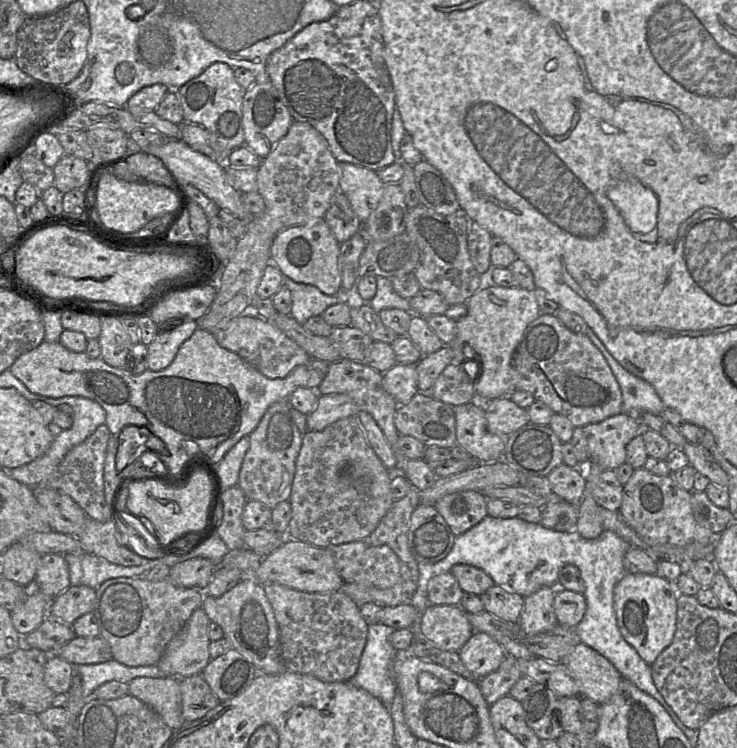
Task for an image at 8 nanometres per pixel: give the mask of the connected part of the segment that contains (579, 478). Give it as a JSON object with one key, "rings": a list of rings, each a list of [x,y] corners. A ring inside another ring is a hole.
{"rings":[[[562,463],[547,476],[553,493],[560,499],[578,504],[586,490],[586,480],[578,468]]]}

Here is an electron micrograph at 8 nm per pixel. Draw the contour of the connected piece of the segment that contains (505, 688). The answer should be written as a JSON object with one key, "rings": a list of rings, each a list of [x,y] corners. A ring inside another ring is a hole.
{"rings":[[[507,655],[497,670],[477,682],[484,699],[491,705],[500,698],[509,695],[512,686],[522,676],[518,660]]]}

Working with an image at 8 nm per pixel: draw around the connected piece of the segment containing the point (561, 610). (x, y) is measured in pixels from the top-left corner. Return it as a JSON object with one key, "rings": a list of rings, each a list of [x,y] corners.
{"rings":[[[556,588],[554,597],[554,612],[559,625],[575,628],[583,619],[587,608],[583,593]]]}

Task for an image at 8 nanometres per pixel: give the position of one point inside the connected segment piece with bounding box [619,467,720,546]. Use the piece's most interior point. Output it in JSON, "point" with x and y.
{"point":[660,511]}

